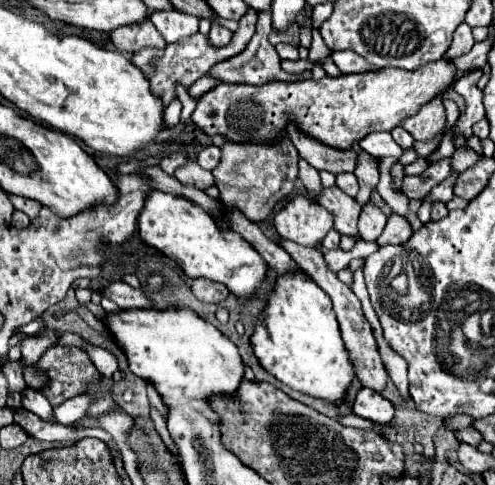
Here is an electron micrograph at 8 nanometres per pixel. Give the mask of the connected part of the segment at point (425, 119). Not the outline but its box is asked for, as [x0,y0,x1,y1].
[401,96,447,142]

